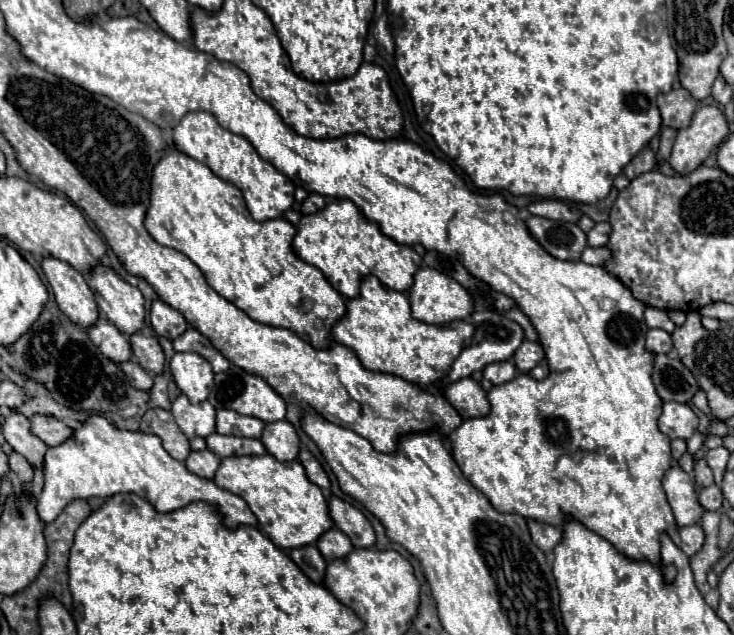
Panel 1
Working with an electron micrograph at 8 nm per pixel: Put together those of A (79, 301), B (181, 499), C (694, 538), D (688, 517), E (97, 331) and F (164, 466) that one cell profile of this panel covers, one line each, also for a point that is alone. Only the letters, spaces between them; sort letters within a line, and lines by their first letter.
A
B F
C
D
E

